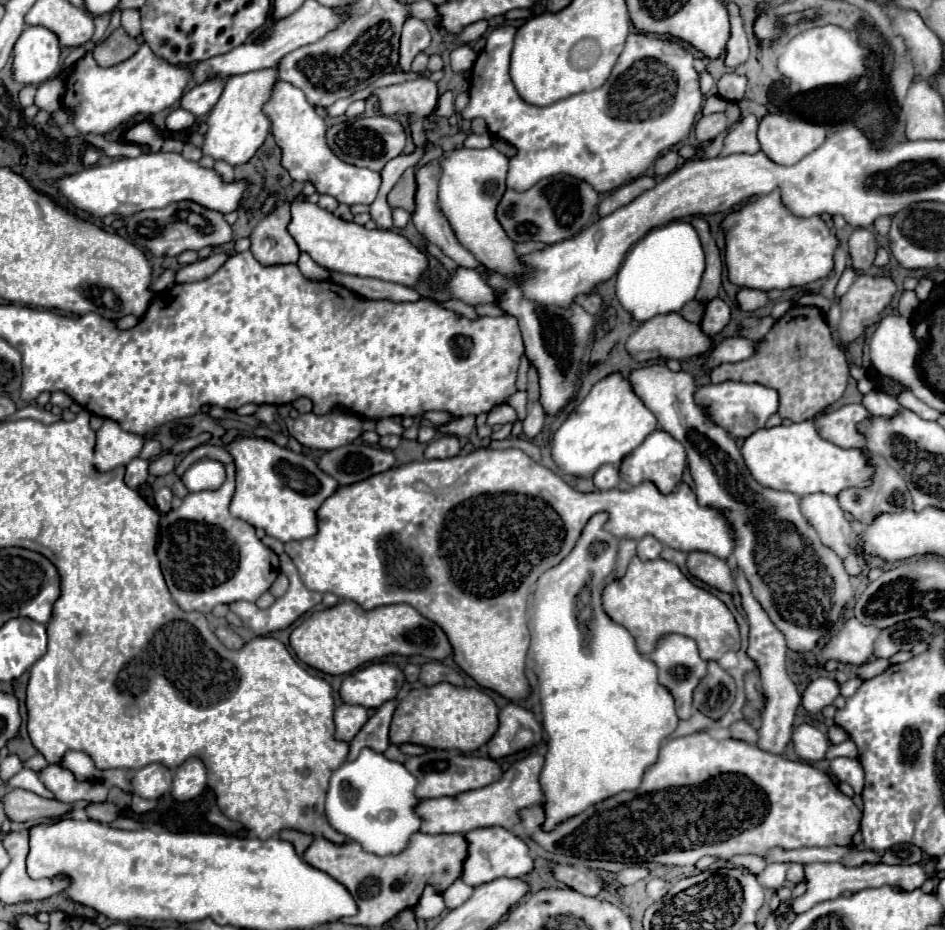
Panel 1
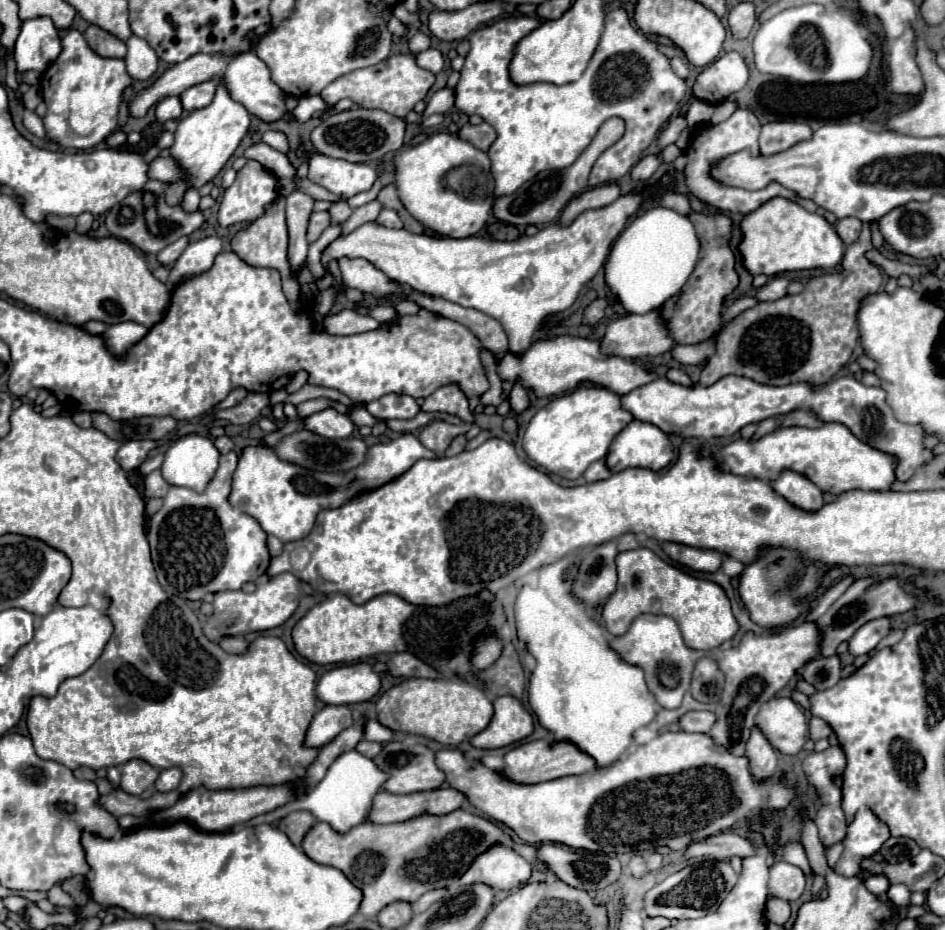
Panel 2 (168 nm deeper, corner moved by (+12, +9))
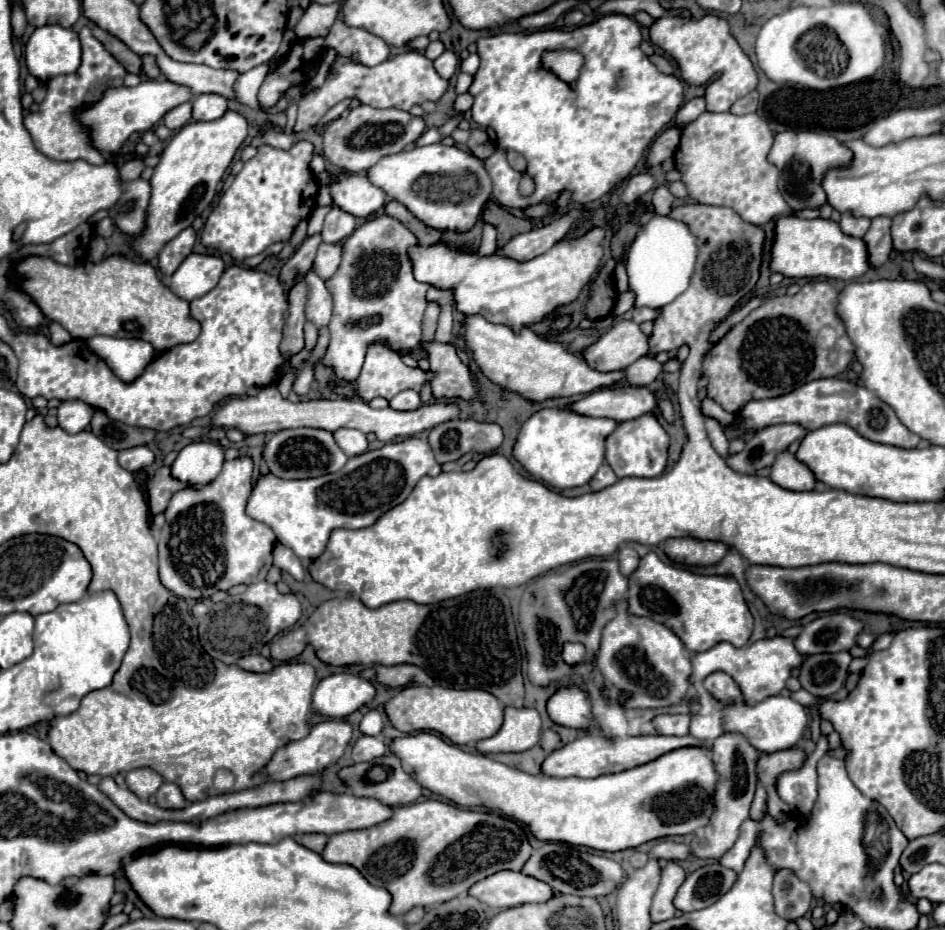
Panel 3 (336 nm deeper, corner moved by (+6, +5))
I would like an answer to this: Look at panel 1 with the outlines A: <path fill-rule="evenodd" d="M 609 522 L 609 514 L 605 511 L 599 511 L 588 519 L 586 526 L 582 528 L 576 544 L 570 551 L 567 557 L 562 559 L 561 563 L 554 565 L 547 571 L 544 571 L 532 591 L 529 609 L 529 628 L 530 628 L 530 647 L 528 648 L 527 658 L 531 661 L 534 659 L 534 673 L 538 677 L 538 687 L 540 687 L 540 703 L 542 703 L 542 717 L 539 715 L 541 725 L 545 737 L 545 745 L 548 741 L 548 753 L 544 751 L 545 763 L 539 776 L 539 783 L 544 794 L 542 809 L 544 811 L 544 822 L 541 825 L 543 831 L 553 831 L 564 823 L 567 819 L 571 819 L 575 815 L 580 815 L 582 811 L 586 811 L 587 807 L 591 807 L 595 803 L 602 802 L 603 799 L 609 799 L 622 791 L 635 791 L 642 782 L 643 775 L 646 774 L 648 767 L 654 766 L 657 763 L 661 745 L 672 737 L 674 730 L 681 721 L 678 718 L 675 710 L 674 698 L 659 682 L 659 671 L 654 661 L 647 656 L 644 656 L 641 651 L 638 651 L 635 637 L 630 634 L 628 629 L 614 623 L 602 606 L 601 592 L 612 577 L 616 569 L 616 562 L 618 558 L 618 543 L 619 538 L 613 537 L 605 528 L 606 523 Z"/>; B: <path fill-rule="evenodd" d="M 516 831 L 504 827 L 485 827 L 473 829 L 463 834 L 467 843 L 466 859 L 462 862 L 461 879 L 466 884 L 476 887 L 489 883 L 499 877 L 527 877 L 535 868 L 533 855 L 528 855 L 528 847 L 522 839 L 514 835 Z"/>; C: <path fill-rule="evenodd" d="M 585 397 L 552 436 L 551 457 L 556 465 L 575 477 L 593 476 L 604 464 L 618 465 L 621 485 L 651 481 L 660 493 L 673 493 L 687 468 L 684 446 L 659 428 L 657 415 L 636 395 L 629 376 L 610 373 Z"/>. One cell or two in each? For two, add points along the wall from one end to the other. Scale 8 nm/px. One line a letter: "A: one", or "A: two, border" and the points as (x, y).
A: one
B: one
C: two, border (658, 428), (653, 430), (618, 465)

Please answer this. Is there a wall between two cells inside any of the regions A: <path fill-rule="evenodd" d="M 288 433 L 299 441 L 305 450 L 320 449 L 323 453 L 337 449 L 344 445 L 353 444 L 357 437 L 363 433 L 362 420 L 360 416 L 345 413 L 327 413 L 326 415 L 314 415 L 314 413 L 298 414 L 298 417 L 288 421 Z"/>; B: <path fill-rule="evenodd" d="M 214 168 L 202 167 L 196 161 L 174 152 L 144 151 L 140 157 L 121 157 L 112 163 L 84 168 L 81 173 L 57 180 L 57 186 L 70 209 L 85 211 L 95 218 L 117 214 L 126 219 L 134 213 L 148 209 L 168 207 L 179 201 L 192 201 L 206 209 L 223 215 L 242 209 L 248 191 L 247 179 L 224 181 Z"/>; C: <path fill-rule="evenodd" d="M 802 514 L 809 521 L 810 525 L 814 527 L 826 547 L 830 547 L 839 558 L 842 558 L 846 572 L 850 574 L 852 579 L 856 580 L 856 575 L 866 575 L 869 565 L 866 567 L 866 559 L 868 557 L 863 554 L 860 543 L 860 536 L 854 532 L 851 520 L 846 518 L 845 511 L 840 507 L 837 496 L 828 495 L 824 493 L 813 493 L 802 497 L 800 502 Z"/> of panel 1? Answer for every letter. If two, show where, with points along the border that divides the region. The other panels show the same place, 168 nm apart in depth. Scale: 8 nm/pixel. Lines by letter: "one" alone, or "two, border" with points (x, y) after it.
A: one
B: one
C: one

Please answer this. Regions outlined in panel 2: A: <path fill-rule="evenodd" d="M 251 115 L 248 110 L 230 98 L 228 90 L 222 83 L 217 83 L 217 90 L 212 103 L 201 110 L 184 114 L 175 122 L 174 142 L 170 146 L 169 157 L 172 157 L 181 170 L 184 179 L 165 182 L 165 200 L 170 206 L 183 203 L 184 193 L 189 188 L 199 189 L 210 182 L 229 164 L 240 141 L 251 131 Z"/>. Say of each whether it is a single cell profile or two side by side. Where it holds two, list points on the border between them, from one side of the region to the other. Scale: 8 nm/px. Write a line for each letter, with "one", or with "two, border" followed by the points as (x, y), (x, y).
A: one

